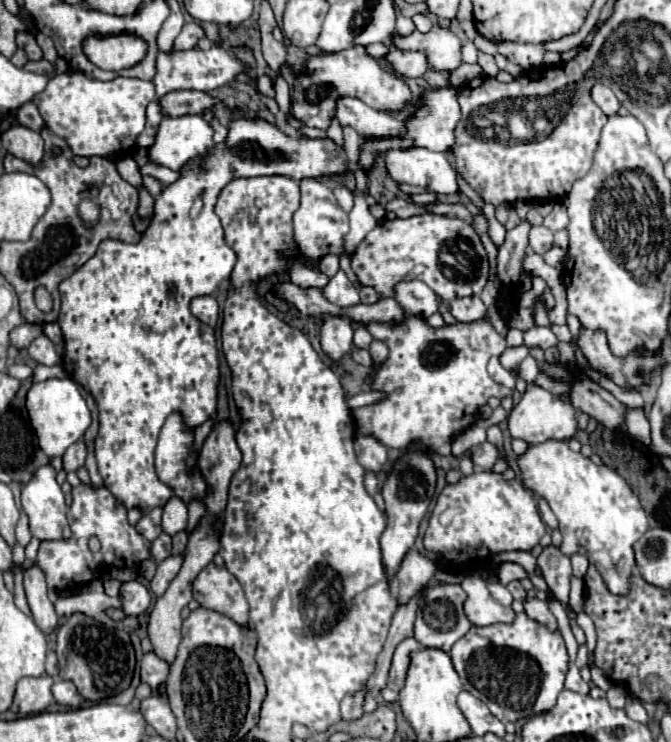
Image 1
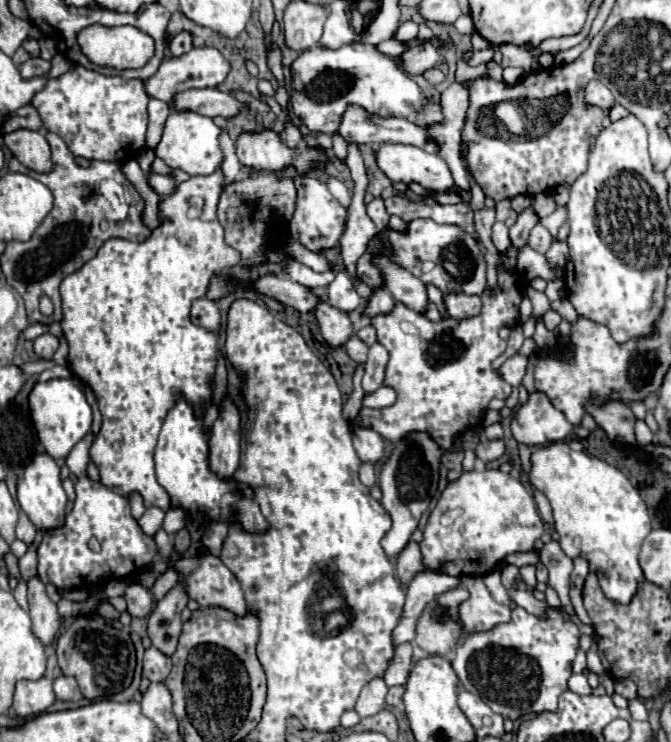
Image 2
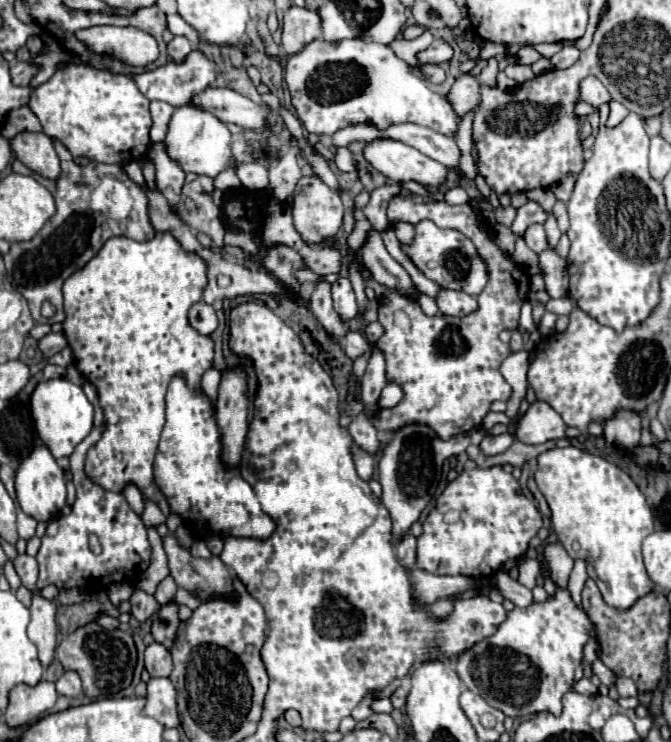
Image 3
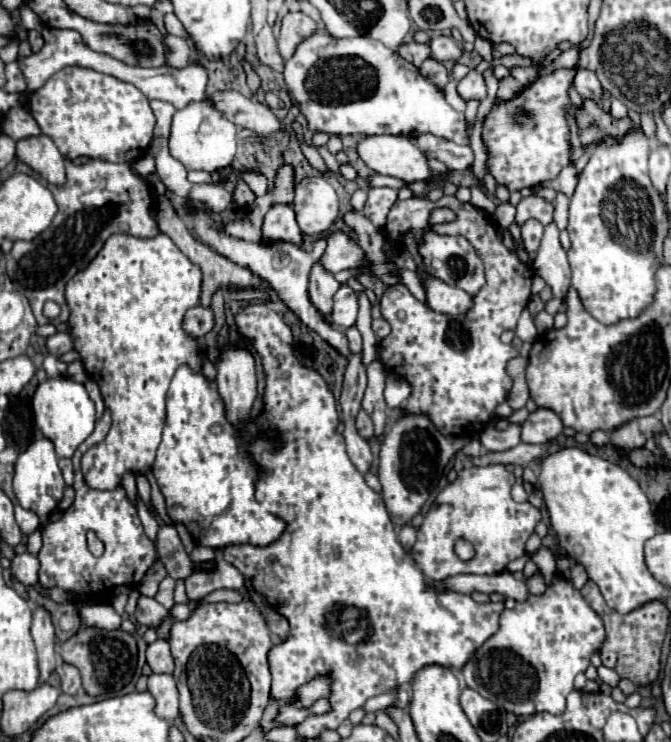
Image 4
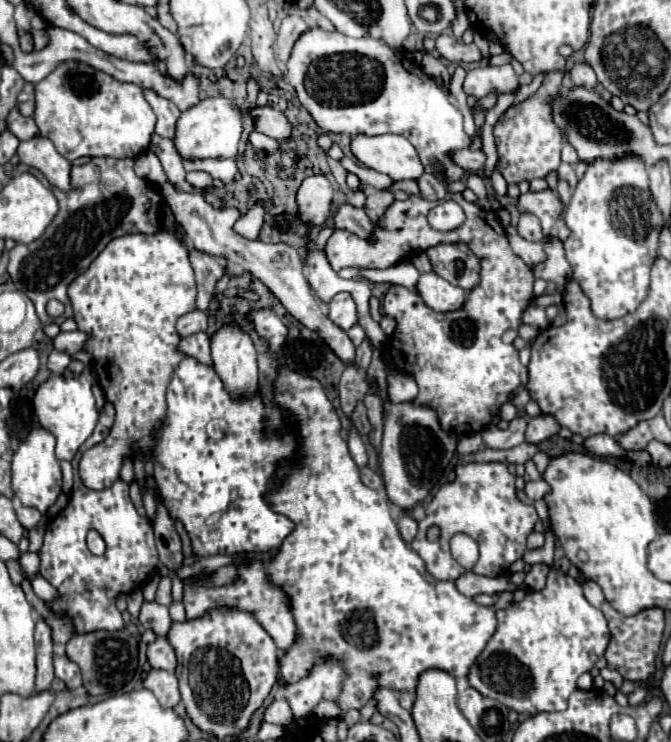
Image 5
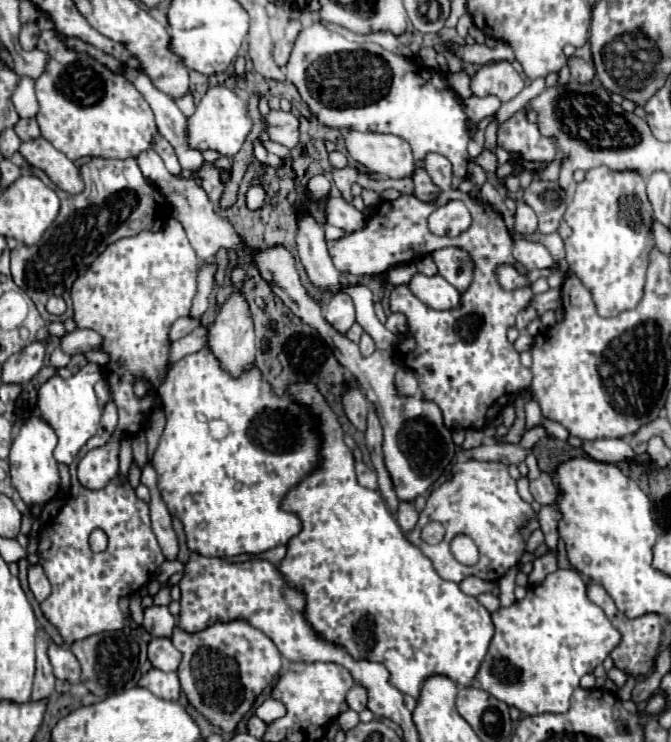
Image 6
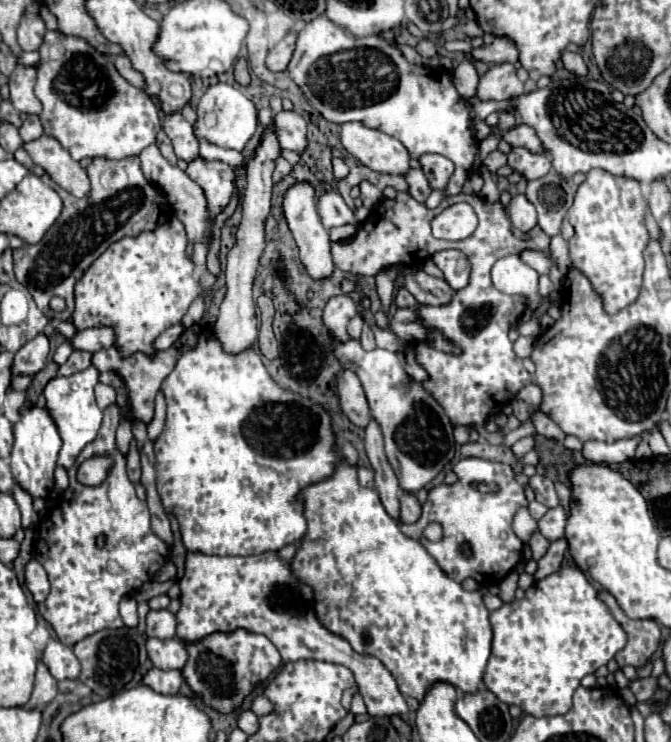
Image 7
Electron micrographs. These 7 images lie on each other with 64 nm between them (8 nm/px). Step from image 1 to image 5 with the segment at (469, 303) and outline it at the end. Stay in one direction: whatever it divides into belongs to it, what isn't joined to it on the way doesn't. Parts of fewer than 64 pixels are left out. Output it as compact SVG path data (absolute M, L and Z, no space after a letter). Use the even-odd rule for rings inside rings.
M428 272L428 274L420 276L418 292L420 292L422 300L436 312L460 310L466 302L466 290L462 290L458 286L452 286L450 282L442 280L434 272Z

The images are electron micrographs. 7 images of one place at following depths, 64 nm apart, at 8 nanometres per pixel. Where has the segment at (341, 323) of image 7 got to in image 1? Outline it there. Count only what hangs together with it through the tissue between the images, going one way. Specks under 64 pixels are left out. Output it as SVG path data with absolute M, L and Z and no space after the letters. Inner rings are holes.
M338 270L338 274L334 278L330 278L330 282L324 286L322 294L326 296L328 302L332 302L336 306L344 306L344 308L346 306L356 306L360 302L358 290L348 280L344 270Z

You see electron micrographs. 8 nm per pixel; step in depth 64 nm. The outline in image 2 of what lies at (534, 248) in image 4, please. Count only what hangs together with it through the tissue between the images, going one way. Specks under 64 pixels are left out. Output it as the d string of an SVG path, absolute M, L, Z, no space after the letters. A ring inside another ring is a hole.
M536 224L536 226L532 228L530 238L528 238L528 246L530 246L530 248L534 248L534 250L540 252L540 254L546 254L546 250L550 248L552 242L554 242L552 234L550 234L542 224Z

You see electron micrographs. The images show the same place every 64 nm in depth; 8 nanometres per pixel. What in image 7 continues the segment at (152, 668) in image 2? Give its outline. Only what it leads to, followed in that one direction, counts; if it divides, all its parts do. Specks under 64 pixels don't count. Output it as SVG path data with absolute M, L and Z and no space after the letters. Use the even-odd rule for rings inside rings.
M148 638L146 648L152 664L162 670L180 670L188 658L186 648L184 644L178 642L178 638L170 638L170 640Z

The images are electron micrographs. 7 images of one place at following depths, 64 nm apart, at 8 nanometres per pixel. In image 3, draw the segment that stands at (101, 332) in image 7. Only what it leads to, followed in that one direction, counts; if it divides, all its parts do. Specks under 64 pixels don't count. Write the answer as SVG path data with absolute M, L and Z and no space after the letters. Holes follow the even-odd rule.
M50 332L50 334L46 334L44 338L38 340L38 350L44 354L44 358L50 358L50 356L54 356L56 352L60 352L66 344L68 344L68 342L66 342L66 338L64 338L62 332L60 332L60 334Z

